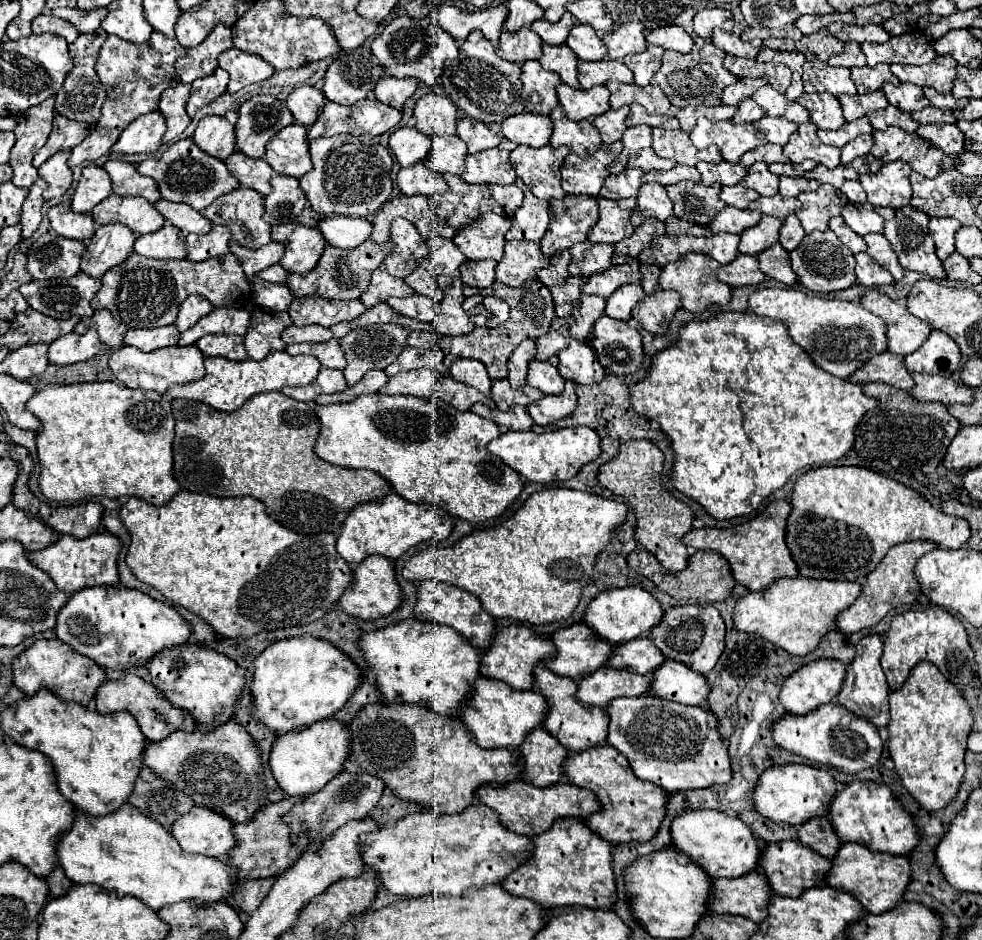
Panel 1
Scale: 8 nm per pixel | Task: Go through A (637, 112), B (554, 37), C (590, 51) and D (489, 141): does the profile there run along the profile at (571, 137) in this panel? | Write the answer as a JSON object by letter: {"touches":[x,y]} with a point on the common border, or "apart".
{"A":"apart","B":"apart","C":"apart","D":"apart"}

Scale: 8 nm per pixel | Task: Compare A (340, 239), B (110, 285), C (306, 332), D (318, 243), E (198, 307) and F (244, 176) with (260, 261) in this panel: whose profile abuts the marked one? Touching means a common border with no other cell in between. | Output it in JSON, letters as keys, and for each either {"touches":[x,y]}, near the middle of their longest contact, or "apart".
{"A":"apart","B":{"touches":[240,264]},"C":"apart","D":{"touches":[283,248]},"E":"apart","F":"apart"}

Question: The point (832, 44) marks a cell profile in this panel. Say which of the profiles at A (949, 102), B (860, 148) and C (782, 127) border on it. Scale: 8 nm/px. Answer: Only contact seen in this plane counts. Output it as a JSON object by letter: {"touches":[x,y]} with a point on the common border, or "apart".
{"A":"apart","B":"apart","C":"apart"}

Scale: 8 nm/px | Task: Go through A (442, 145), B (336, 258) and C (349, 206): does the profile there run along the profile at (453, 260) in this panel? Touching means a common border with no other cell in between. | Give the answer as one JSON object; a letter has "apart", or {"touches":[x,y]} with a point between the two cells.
{"A":"apart","B":"apart","C":"apart"}

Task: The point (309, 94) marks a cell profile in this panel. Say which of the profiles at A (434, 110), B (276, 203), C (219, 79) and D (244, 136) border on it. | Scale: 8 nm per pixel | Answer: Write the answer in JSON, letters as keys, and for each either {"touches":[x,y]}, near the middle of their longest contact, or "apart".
{"A":"apart","B":"apart","C":"apart","D":{"touches":[290,111]}}

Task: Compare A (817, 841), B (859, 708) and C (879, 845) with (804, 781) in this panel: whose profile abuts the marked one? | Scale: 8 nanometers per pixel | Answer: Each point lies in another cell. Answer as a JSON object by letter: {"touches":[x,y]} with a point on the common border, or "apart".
{"A":{"touches":[811,820]},"B":"apart","C":{"touches":[832,801]}}

